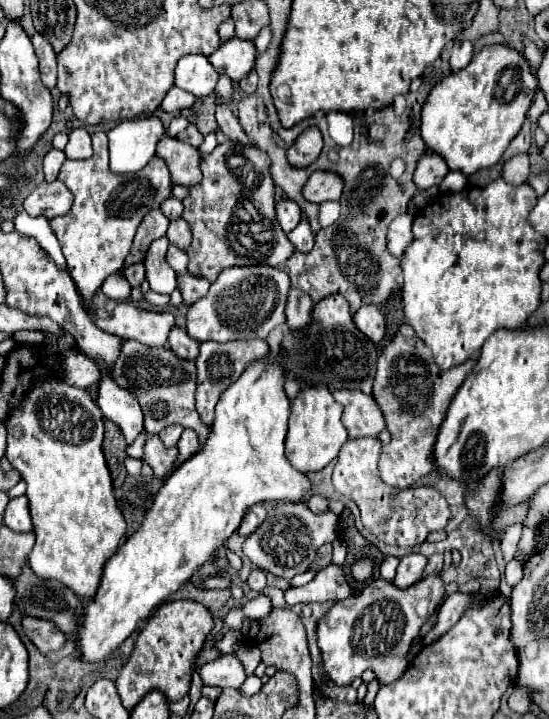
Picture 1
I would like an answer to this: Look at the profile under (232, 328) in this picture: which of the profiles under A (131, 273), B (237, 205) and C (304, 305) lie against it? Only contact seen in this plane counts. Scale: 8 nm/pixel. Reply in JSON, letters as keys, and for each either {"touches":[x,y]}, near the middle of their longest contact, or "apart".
{"A":"apart","B":{"touches":[244,266]},"C":{"touches":[286,306]}}

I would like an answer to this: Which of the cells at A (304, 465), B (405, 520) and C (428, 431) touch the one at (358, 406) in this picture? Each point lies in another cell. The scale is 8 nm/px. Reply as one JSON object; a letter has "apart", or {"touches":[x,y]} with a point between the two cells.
{"A":{"touches":[342,413]},"B":{"touches":[362,437]},"C":{"touches":[380,409]}}

